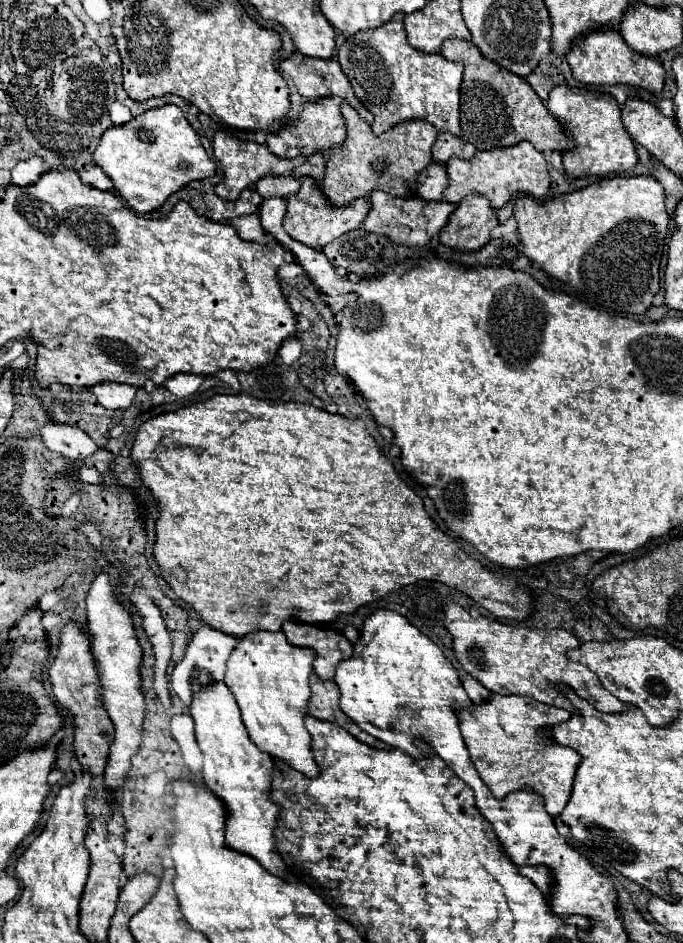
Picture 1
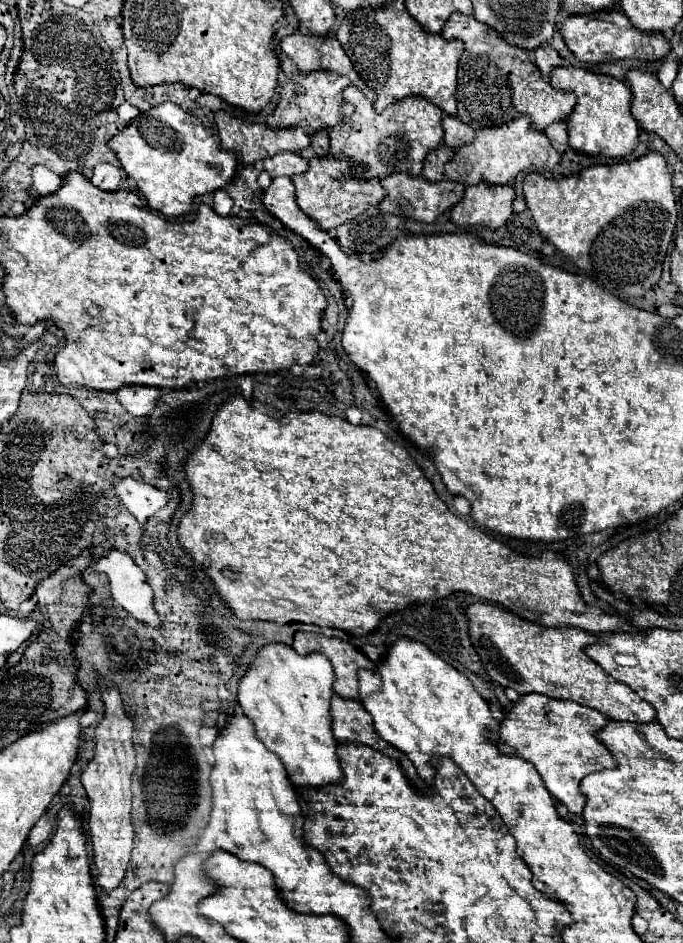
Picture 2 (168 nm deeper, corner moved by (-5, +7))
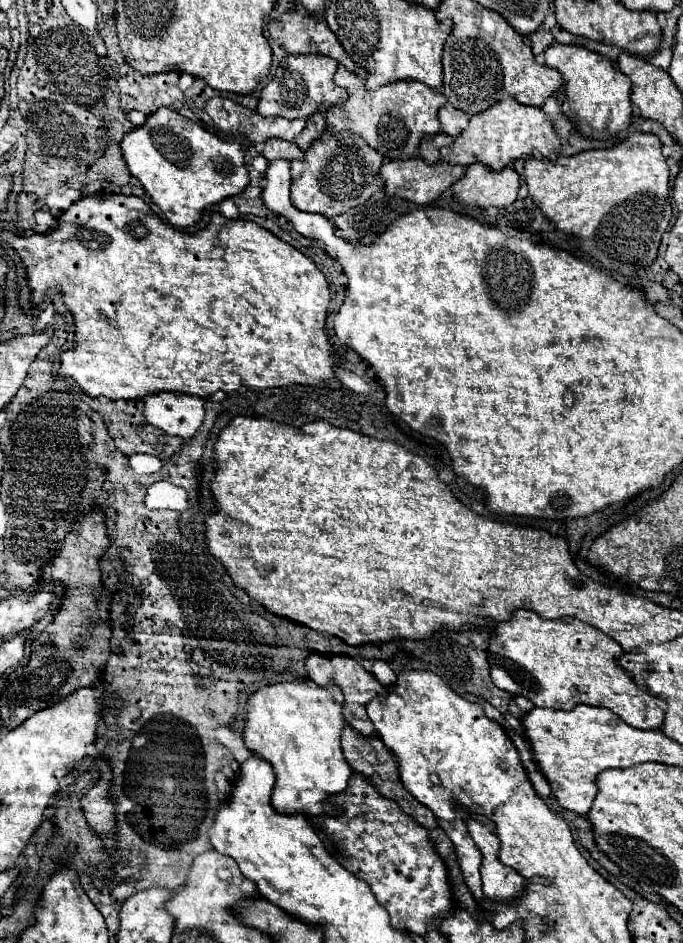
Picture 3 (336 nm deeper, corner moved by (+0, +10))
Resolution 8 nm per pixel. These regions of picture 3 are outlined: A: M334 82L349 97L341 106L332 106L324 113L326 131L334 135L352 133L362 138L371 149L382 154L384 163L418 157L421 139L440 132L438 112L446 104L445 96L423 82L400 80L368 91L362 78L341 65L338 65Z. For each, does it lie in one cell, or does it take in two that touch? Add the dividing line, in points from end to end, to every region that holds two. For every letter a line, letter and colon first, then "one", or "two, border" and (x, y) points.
A: one

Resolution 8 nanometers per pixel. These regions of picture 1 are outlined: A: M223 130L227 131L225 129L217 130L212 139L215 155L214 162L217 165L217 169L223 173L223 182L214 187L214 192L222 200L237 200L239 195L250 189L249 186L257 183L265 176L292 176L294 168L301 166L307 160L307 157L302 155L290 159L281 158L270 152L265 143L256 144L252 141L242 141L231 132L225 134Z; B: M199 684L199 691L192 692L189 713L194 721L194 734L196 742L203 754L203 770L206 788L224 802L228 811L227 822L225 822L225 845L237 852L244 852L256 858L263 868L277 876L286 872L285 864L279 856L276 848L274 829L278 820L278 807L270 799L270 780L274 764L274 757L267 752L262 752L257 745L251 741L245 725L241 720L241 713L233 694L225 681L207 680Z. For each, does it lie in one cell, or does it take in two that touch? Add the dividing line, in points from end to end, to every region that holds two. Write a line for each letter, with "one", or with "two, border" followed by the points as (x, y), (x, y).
A: one
B: one

